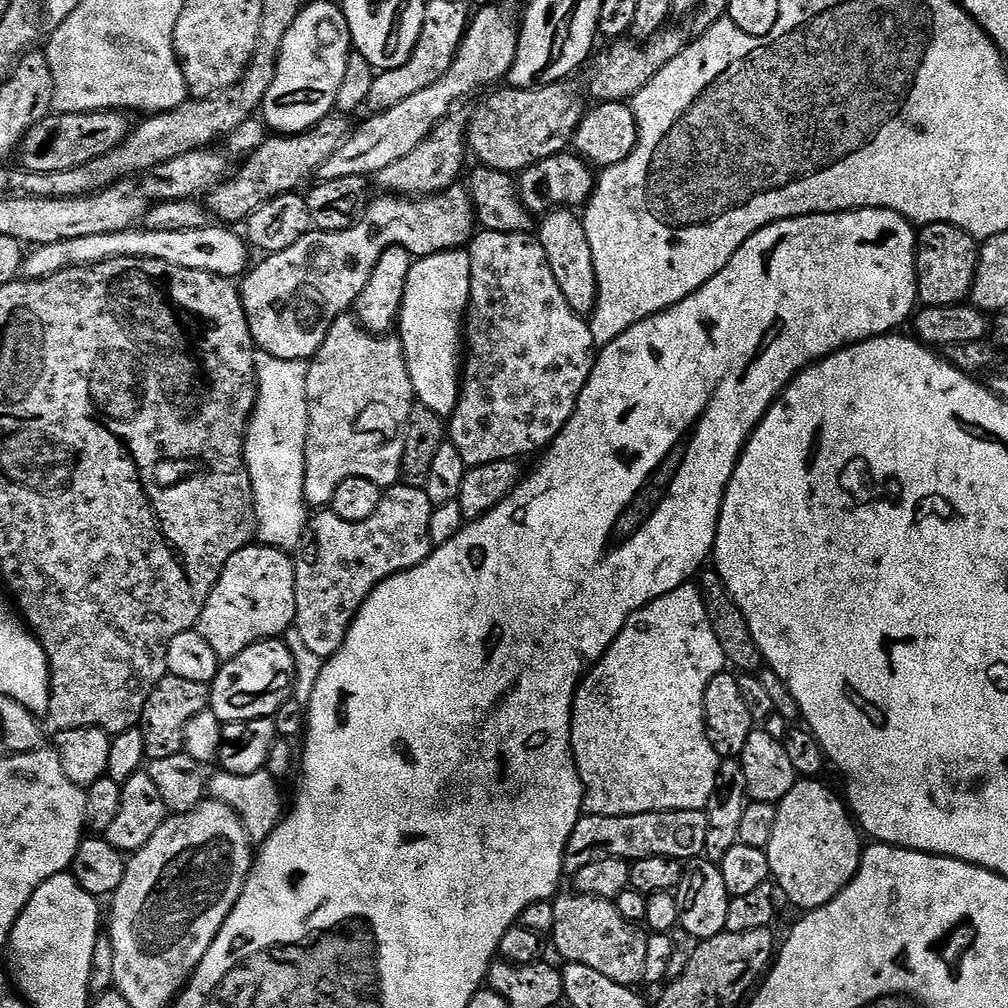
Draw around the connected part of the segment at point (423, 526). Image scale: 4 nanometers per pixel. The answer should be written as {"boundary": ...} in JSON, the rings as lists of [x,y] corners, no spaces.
{"boundary":[[[403,482],[392,485],[384,492],[378,510],[362,522],[346,522],[330,510],[320,510],[309,519],[296,561],[296,622],[295,630],[302,634],[306,646],[320,657],[333,656],[346,642],[346,634],[356,620],[356,613],[368,600],[368,595],[386,578],[416,568],[432,555],[430,518],[433,505],[423,488]]]}

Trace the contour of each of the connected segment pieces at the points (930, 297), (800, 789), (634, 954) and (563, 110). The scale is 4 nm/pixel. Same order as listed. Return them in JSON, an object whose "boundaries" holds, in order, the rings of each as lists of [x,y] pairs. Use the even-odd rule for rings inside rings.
{"boundaries":[[[[953,224],[923,225],[918,232],[916,249],[916,291],[919,303],[930,308],[965,303],[971,297],[978,265],[978,244],[969,232],[963,232]]],[[[816,778],[797,779],[790,794],[780,800],[776,805],[774,834],[766,849],[775,887],[782,896],[784,891],[785,898],[799,910],[829,904],[860,868],[861,833],[845,801],[820,782]]],[[[569,890],[565,896],[557,895],[552,905],[554,926],[550,940],[556,943],[561,961],[591,966],[593,970],[598,970],[598,974],[606,974],[606,978],[614,978],[614,982],[619,984],[639,985],[648,968],[649,936],[639,923],[622,918],[613,901],[597,896],[581,896],[575,890]]],[[[571,83],[542,84],[538,88],[501,87],[501,92],[493,91],[488,101],[470,118],[466,128],[466,143],[471,155],[477,156],[479,163],[486,168],[493,168],[499,172],[520,174],[525,168],[539,160],[558,155],[569,147],[572,135],[578,130],[586,113],[585,97],[571,88]]]]}

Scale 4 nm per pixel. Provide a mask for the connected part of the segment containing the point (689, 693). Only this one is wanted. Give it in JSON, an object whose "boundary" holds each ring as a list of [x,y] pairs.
{"boundary":[[[685,586],[674,590],[670,594],[666,594],[662,598],[658,598],[654,602],[650,602],[642,610],[638,610],[626,622],[626,626],[622,626],[622,630],[618,634],[618,638],[614,638],[614,642],[606,650],[606,654],[601,660],[595,661],[587,669],[586,675],[581,679],[580,686],[576,690],[576,697],[572,703],[572,757],[576,760],[576,769],[584,783],[584,812],[589,816],[629,816],[630,814],[650,814],[651,812],[669,812],[670,810],[698,810],[705,811],[708,807],[708,799],[716,793],[716,779],[718,778],[718,770],[720,769],[721,757],[714,750],[714,746],[710,746],[710,738],[704,729],[704,699],[706,698],[706,686],[710,686],[710,682],[718,675],[719,672],[725,671],[726,661],[724,651],[718,642],[718,634],[714,634],[714,626],[712,619],[708,617],[708,610],[704,607],[704,598],[696,586]]]}

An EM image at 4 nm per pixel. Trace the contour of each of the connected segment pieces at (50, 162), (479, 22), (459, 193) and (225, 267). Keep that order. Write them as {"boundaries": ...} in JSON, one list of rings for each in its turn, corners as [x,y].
{"boundaries":[[[[83,112],[82,114],[49,114],[45,120],[35,124],[20,143],[18,160],[29,172],[54,174],[58,170],[74,170],[110,154],[133,132],[134,124],[127,112]]],[[[492,4],[489,8],[484,8],[480,13],[471,17],[466,34],[460,43],[458,54],[450,66],[450,70],[434,86],[428,86],[418,94],[412,94],[398,106],[388,108],[384,112],[376,112],[365,122],[357,127],[349,136],[348,140],[338,148],[338,151],[331,158],[326,158],[326,162],[318,173],[320,180],[333,180],[334,178],[350,178],[351,176],[375,177],[376,173],[386,170],[386,166],[394,166],[401,158],[406,158],[414,146],[421,144],[426,137],[442,121],[450,115],[452,108],[463,96],[472,96],[479,88],[491,89],[499,85],[507,77],[508,71],[514,66],[516,61],[516,47],[520,41],[518,31],[518,12],[515,12],[508,4]]],[[[454,183],[445,192],[423,198],[401,198],[395,194],[384,194],[381,197],[381,200],[373,199],[369,203],[364,217],[354,226],[337,232],[308,232],[298,238],[294,246],[265,255],[264,261],[243,277],[239,285],[240,298],[248,315],[252,340],[260,352],[283,360],[311,361],[322,342],[326,342],[330,326],[334,326],[336,319],[345,315],[355,305],[362,290],[366,290],[366,282],[370,282],[374,266],[378,266],[382,254],[386,254],[388,248],[404,248],[413,258],[419,258],[464,248],[477,231],[476,211],[463,183]]],[[[143,226],[127,228],[118,234],[93,234],[90,238],[70,238],[70,242],[54,242],[33,247],[25,255],[23,275],[41,280],[67,268],[106,262],[114,258],[154,258],[182,266],[186,270],[202,270],[215,276],[240,278],[249,271],[249,245],[239,231],[228,226],[209,226],[202,230],[150,230]]]]}

